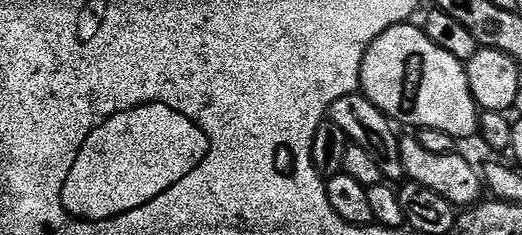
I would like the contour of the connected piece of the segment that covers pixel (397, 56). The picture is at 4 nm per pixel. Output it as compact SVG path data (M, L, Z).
M404 22L386 28L369 47L365 58L361 62L361 74L359 75L359 87L362 95L377 106L387 115L388 120L396 125L408 124L411 130L420 128L432 128L433 130L445 130L445 134L455 137L456 141L463 142L470 136L474 137L479 130L480 107L475 103L473 94L469 90L469 78L464 61L453 58L453 54L441 50L429 37L423 33L422 27L414 23Z

